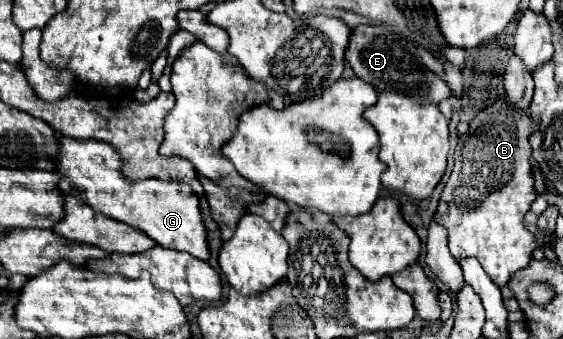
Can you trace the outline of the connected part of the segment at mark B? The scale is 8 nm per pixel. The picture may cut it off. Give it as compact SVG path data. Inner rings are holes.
M507 97L483 109L469 123L469 131L463 135L463 149L455 149L453 173L441 193L441 201L437 209L437 223L445 225L449 231L451 255L455 259L469 255L477 257L485 273L499 287L505 287L515 271L527 267L533 251L541 245L541 241L537 241L523 225L523 215L529 211L531 203L537 197L537 189L533 187L533 175L529 175L529 171L533 171L533 161L531 161L533 151L529 137L535 131L539 131L539 123L537 119L533 119L531 111L513 111L513 107L509 107Z

